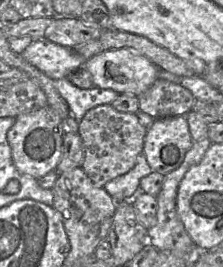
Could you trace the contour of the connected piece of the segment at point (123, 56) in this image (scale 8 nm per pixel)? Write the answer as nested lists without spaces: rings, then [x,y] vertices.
[[[128,48],[94,55],[86,60],[84,67],[91,74],[94,86],[135,96],[149,88],[161,70],[150,59]]]

